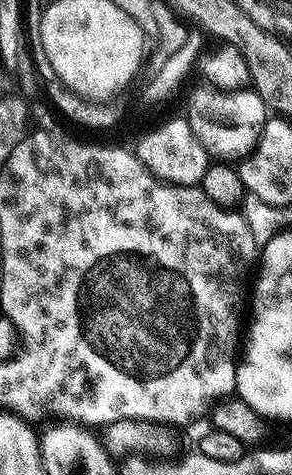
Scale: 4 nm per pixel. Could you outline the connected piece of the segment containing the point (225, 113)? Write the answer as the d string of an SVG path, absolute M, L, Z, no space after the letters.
M199 83L189 95L185 118L210 156L221 161L240 161L255 149L267 118L267 108L252 89L218 92L215 86Z

